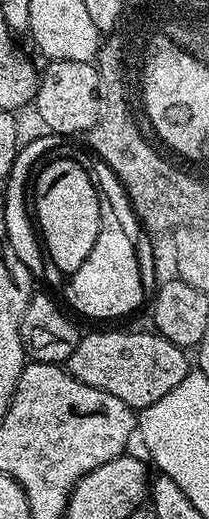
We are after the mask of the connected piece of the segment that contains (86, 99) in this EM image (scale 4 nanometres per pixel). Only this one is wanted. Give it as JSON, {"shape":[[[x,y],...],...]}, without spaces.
{"shape":[[[50,61],[47,69],[41,70],[38,79],[38,93],[32,104],[39,109],[41,117],[51,128],[52,133],[85,134],[100,116],[100,92],[98,66],[89,61]]]}

